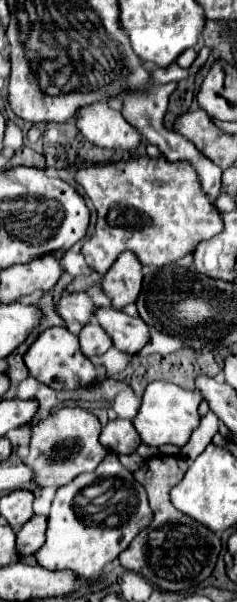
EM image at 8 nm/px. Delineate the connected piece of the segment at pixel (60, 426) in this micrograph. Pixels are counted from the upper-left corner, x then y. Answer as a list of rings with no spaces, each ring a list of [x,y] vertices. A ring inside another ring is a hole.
[[[77,406],[59,408],[53,414],[49,414],[45,420],[35,422],[31,426],[29,454],[27,458],[23,458],[23,464],[27,464],[33,470],[35,486],[59,488],[69,484],[83,472],[93,472],[97,464],[107,456],[107,450],[99,442],[99,432],[101,432],[101,424],[97,416]]]

